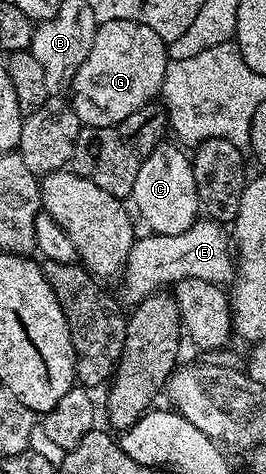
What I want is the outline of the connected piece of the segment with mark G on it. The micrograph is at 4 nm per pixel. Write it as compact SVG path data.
M126 19L100 24L91 53L73 78L71 102L79 121L86 127L110 127L131 117L160 96L170 62L167 44L155 29Z

